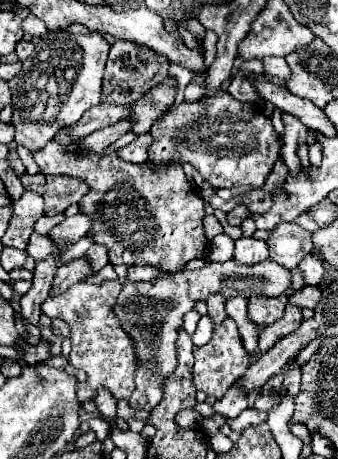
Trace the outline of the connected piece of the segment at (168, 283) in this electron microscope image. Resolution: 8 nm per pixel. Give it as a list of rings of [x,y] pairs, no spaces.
[[[262,261],[252,267],[244,267],[238,263],[206,263],[196,271],[176,271],[170,275],[160,275],[150,281],[140,283],[124,283],[118,293],[116,307],[112,307],[114,315],[120,319],[124,331],[134,341],[136,347],[136,389],[128,399],[132,409],[154,409],[162,399],[162,385],[176,371],[176,341],[178,331],[182,329],[184,315],[194,309],[198,301],[206,301],[210,293],[220,293],[226,299],[230,297],[252,297],[252,295],[268,295],[278,297],[290,285],[290,271],[286,267],[276,267],[274,263]]]

